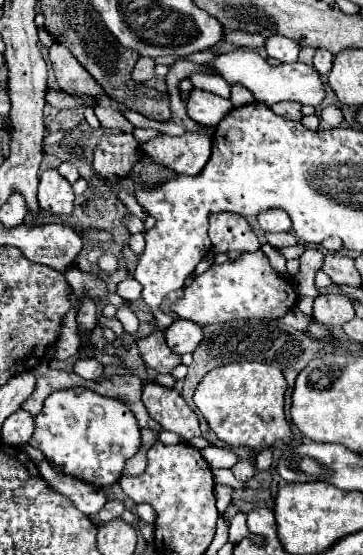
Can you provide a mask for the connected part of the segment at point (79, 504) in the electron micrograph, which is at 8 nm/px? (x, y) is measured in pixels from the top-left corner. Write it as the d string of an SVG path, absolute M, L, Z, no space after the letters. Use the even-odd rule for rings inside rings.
M43 460L39 464L39 472L51 488L55 488L63 496L67 496L75 504L75 508L79 508L87 516L95 516L107 502L105 490L101 486L91 486L89 482L79 482L77 478L71 478L63 472L57 474L53 480L53 462Z

